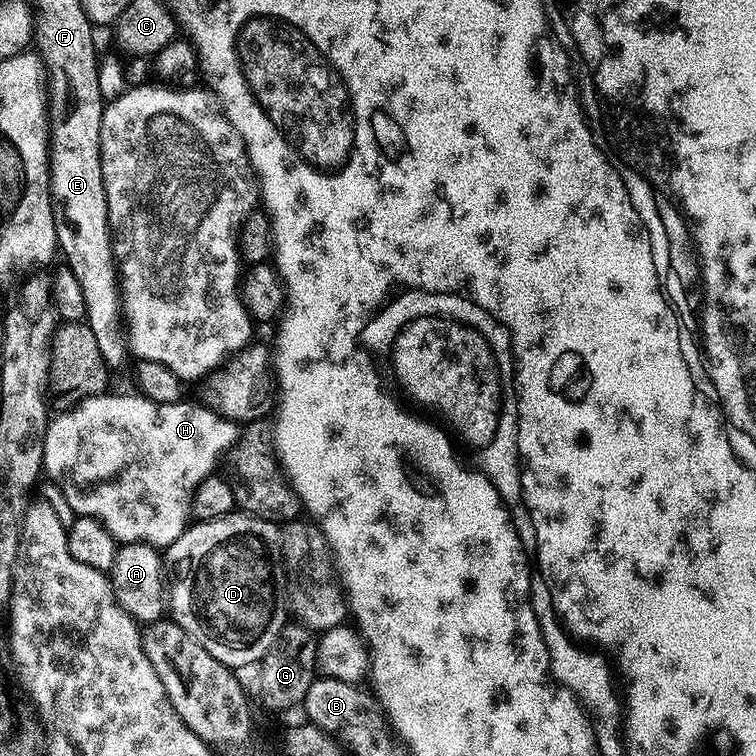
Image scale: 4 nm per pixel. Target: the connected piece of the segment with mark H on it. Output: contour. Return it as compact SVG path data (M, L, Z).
M133 394L133 396L88 396L80 401L74 408L66 412L56 412L48 421L48 428L44 432L44 466L42 469L45 477L56 483L58 491L64 495L64 500L73 508L76 516L89 516L98 521L120 544L151 544L157 550L167 549L169 544L174 543L190 523L192 514L192 499L194 490L207 476L217 471L216 463L220 460L223 452L228 452L237 447L238 428L233 421L228 420L220 413L212 411L211 408L200 404L156 404L153 400L147 400L145 396Z

